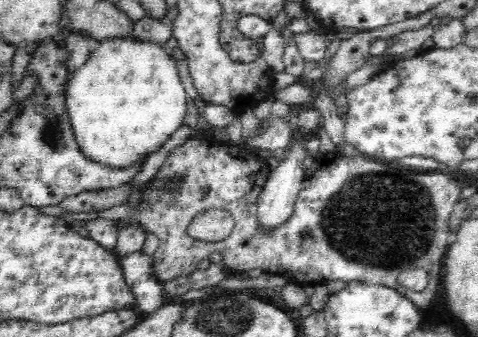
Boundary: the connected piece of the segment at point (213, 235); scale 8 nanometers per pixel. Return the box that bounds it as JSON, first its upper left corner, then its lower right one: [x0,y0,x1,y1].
[188,209,234,241]

